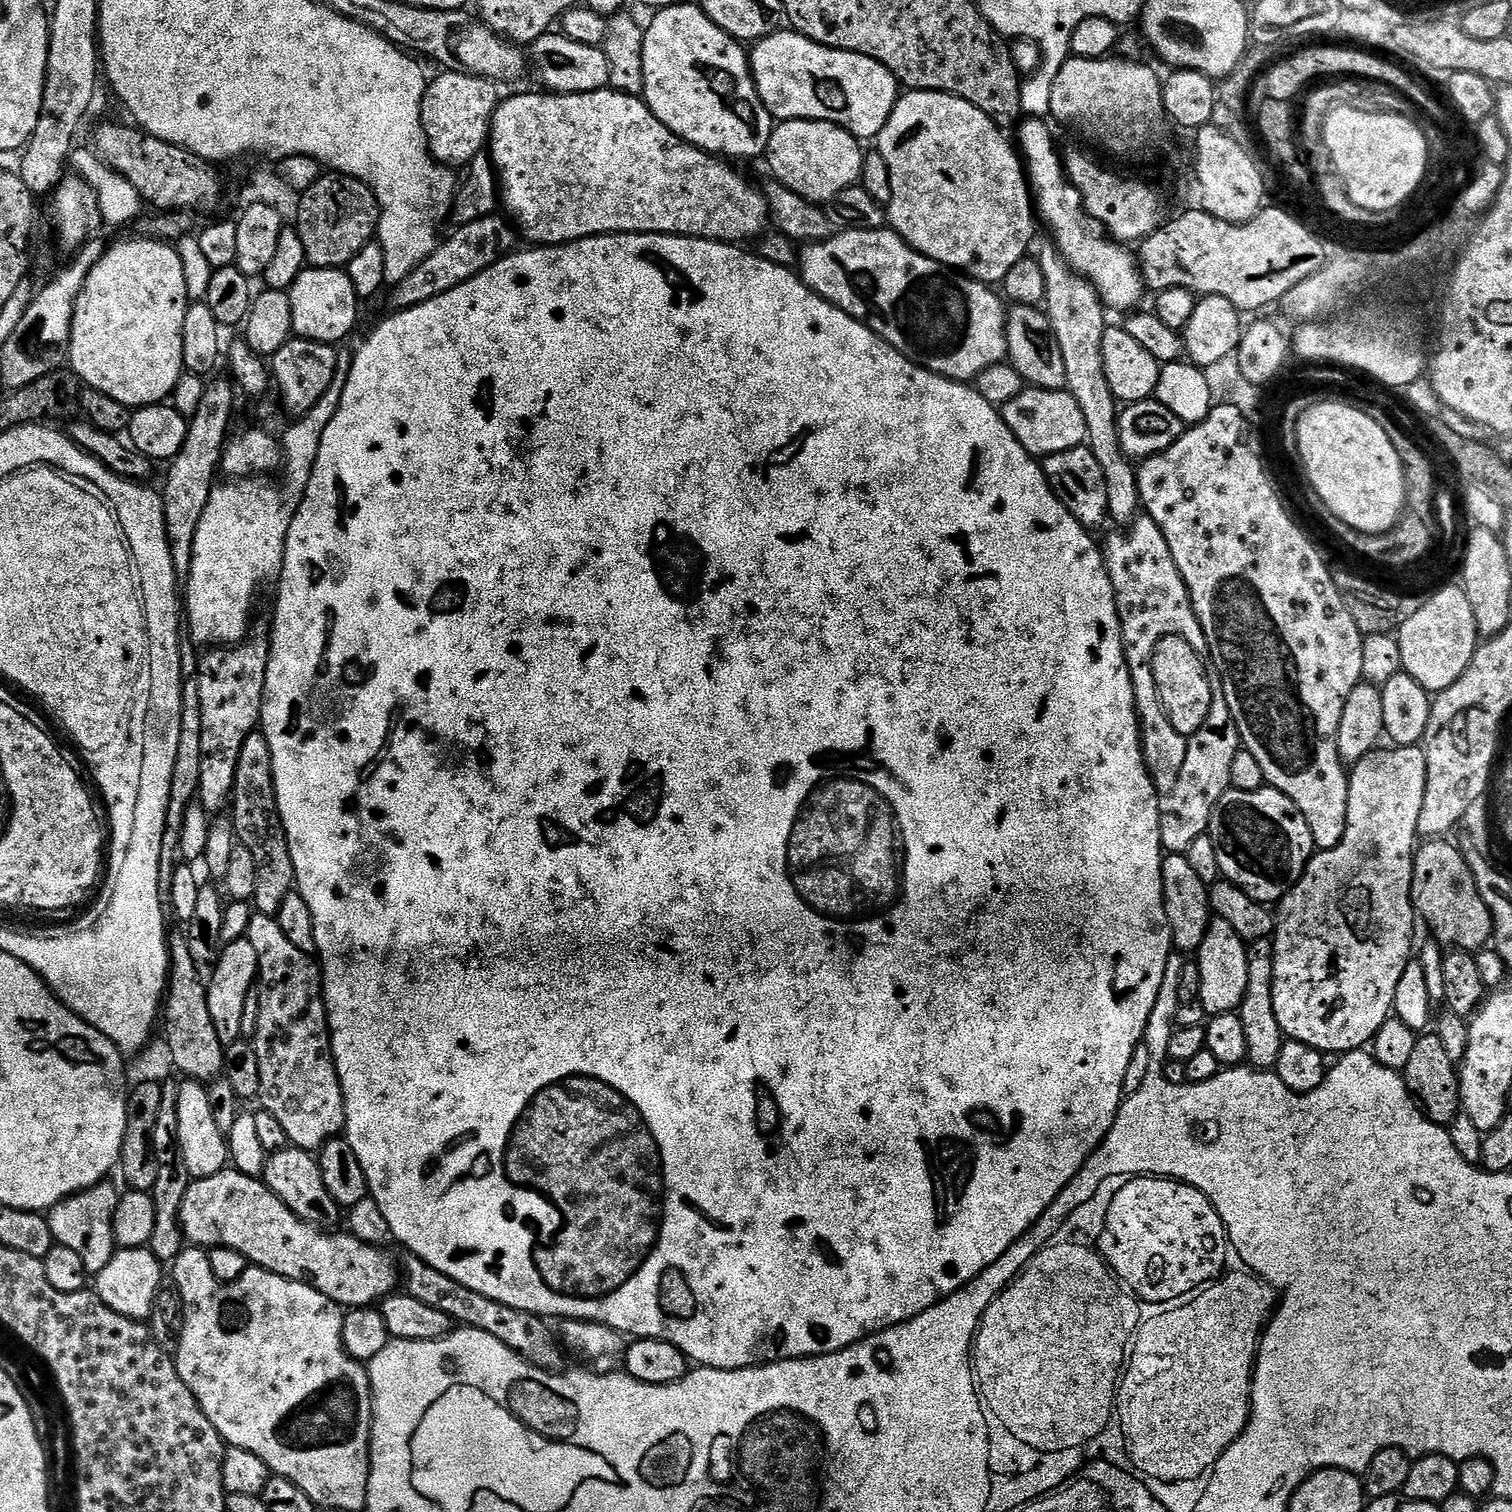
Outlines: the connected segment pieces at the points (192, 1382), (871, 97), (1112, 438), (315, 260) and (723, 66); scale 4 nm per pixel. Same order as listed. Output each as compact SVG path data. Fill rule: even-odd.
M255 1266L245 1267L244 1273L236 1280L227 1286L220 1286L217 1292L206 1293L205 1296L195 1296L192 1293L195 1292L193 1285L184 1282L180 1286L178 1296L186 1305L186 1311L178 1324L174 1371L180 1381L188 1387L188 1393L196 1400L196 1406L200 1409L207 1427L215 1435L217 1432L225 1440L228 1448L241 1448L257 1456L268 1467L273 1477L291 1482L304 1495L304 1499L317 1509L350 1507L352 1491L356 1488L356 1404L352 1401L352 1392L348 1389L347 1382L344 1381L343 1370L332 1365L332 1352L328 1349L328 1299L307 1282L287 1280L284 1276L275 1276L272 1272L265 1272L264 1269Z
M795 30L787 31L773 31L763 40L757 40L751 45L752 80L756 83L756 96L760 99L761 106L773 116L773 121L821 120L823 124L834 124L855 136L857 141L871 141L875 138L892 112L893 77L867 56L859 56L856 52L839 52L836 48L824 48Z
M1044 252L1040 258L1038 257L1038 269L1043 277L1044 320L1048 323L1048 332L1052 335L1053 346L1056 347L1058 372L1062 377L1062 384L1064 380L1063 387L1082 421L1082 428L1086 433L1086 447L1090 449L1096 465L1100 467L1107 515L1111 519L1113 516L1116 520L1132 522L1137 519L1140 508L1136 474L1133 465L1120 451L1120 444L1116 438L1118 412L1102 379L1100 344L1098 339L1096 340L1096 328L1103 326L1106 312L1093 289L1077 279L1063 260L1049 252Z
M322 176L297 197L294 228L302 252L312 268L340 268L359 254L372 236L372 228L355 198L335 177Z
M678 2L669 8L659 9L653 16L656 17L643 29L644 42L640 52L642 100L652 111L653 118L662 127L669 128L677 141L705 154L715 154L720 158L733 156L736 160L754 155L756 132L752 129L752 112L736 97L736 84L732 81L732 71L740 60L741 45L711 24L695 3Z

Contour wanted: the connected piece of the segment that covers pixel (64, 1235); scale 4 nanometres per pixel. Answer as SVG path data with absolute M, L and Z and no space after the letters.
M101 1182L47 1209L46 1221L53 1241L59 1247L74 1250L84 1260L85 1273L101 1272L114 1254L112 1222L117 1203L118 1192L108 1182Z

